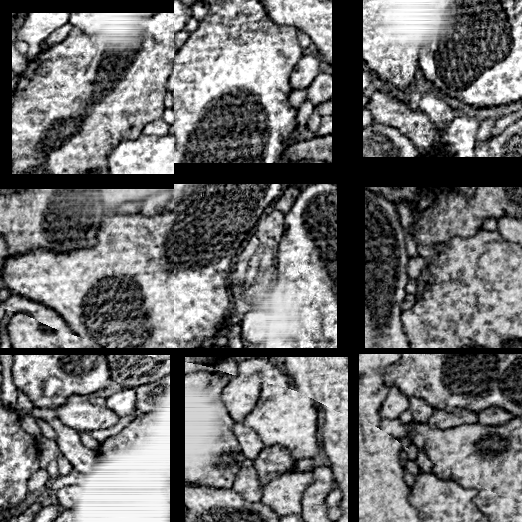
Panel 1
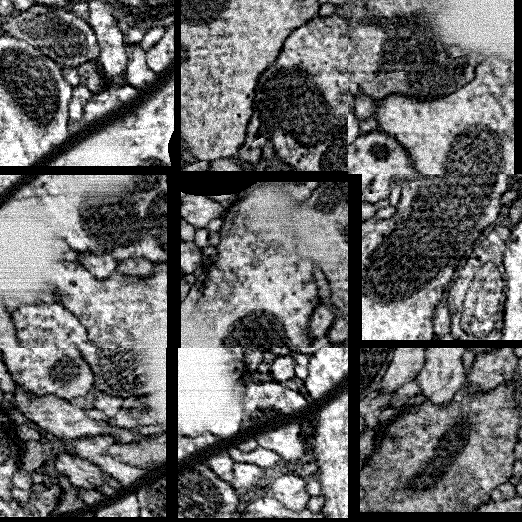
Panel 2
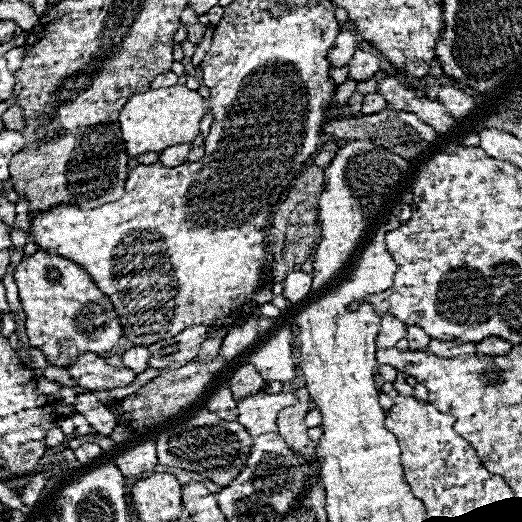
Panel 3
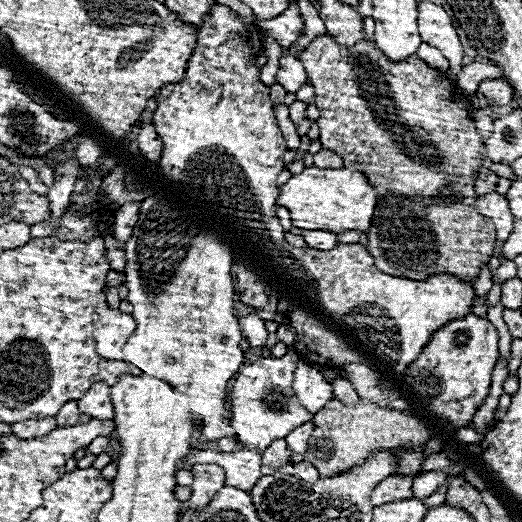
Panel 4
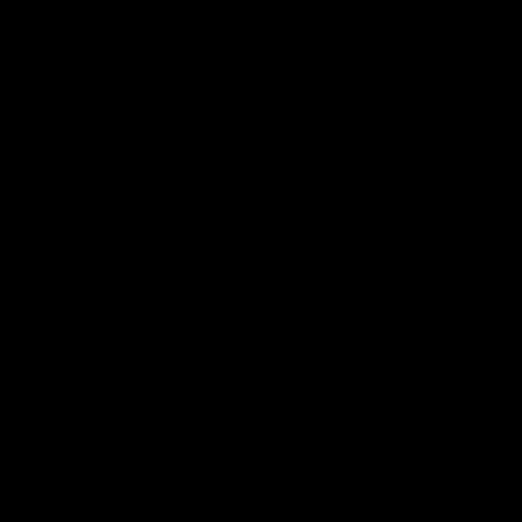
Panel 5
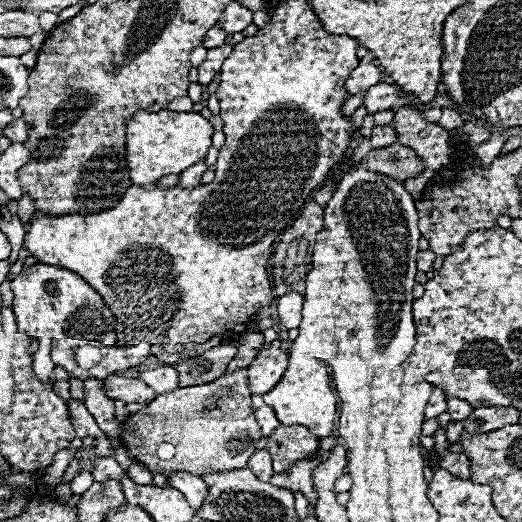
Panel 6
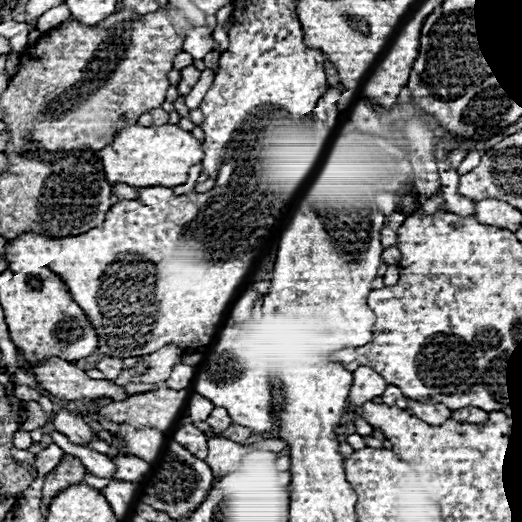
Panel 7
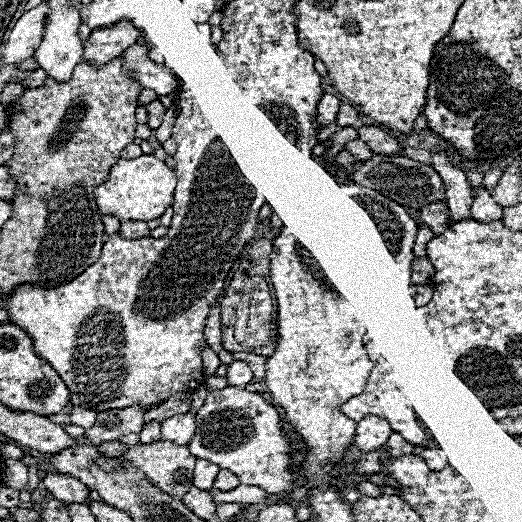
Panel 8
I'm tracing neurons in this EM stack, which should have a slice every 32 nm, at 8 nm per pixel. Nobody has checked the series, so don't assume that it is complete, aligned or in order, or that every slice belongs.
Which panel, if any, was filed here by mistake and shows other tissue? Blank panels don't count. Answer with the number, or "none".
none

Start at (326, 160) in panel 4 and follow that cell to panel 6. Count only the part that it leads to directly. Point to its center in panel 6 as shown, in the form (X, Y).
(180, 105)

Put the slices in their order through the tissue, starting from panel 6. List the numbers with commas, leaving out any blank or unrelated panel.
6, 1, 3, 4, 7, 2, 8

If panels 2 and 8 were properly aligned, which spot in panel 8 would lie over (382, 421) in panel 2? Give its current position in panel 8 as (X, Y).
(6, 95)

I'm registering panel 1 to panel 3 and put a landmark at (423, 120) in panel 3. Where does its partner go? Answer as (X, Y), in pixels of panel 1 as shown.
(405, 135)

